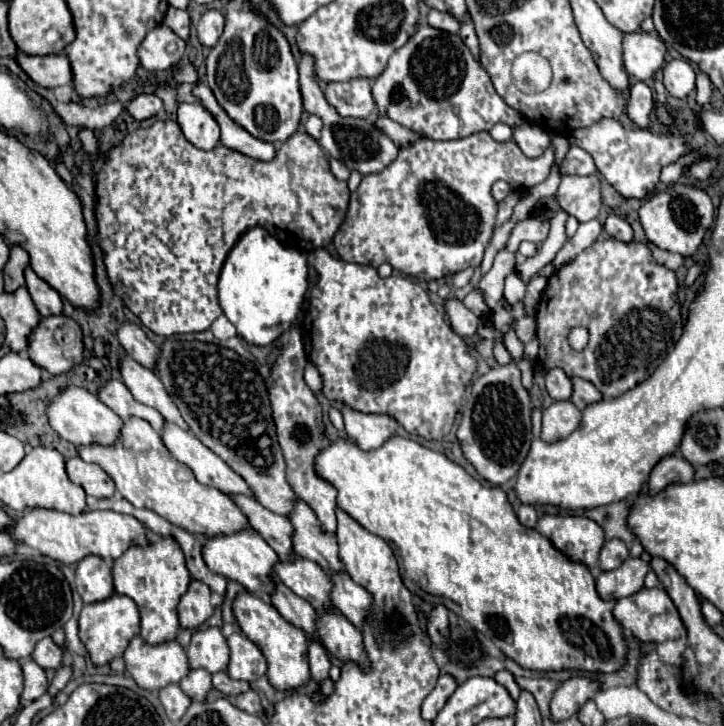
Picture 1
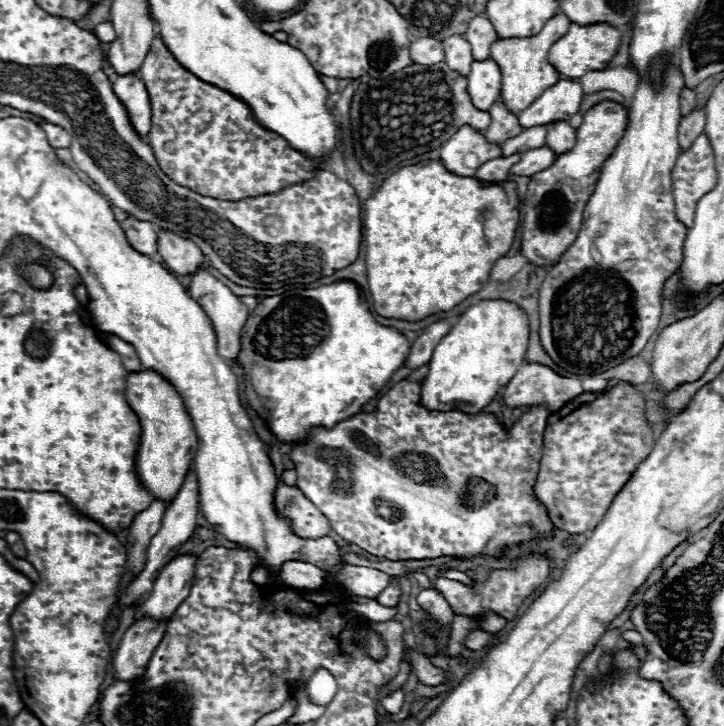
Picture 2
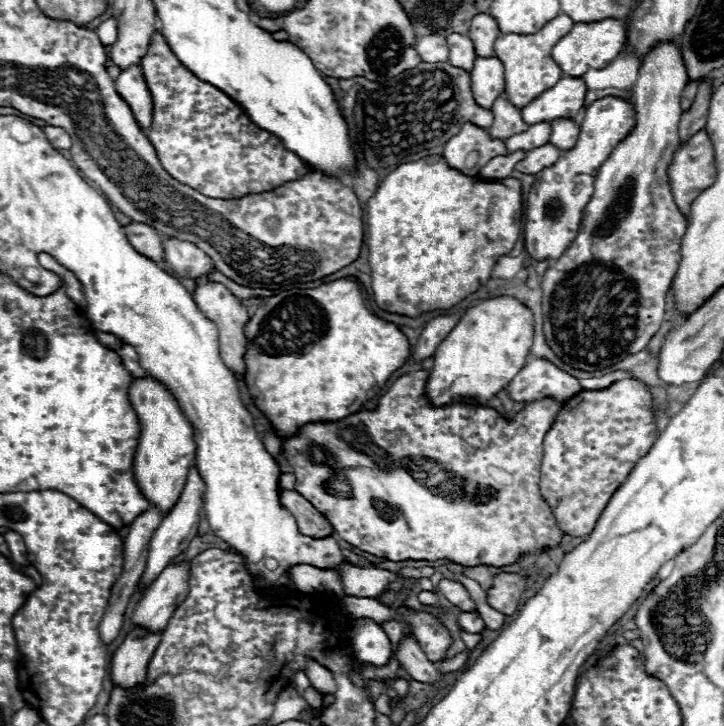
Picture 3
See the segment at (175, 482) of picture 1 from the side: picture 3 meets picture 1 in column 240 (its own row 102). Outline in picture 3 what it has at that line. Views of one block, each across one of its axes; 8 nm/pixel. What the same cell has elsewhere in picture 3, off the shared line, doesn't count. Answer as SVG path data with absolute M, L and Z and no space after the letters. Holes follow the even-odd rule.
M560 14L554 20L546 22L536 34L502 34L502 36L498 36L498 40L494 44L494 54L504 64L506 96L514 106L524 108L528 102L532 102L532 98L536 98L536 94L542 94L544 90L548 90L548 86L554 86L564 76L564 72L552 58L552 48L556 46L556 42L562 36L566 36L572 30L574 24L576 22L570 16Z

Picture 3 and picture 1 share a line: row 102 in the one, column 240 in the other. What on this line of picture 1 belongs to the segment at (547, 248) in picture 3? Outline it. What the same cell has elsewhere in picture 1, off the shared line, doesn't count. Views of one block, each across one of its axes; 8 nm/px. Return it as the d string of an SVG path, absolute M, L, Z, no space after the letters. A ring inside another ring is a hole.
M244 590L236 596L236 600L232 602L232 612L234 612L234 618L240 626L240 630L246 634L246 638L250 638L262 650L262 654L268 662L266 676L274 688L292 690L292 688L300 688L308 682L308 678L310 678L310 668L308 668L308 660L306 660L308 638L300 628L286 622L272 604L266 604L262 598L250 594L248 590Z

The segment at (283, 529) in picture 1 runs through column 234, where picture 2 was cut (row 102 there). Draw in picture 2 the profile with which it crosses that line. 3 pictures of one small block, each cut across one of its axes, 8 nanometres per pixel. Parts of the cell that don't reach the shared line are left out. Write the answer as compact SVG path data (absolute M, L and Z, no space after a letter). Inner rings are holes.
M502 100L494 102L488 112L492 114L492 122L486 128L486 134L492 138L492 142L504 142L504 138L512 138L512 134L520 134L520 130L524 130L518 122L518 116L510 112Z

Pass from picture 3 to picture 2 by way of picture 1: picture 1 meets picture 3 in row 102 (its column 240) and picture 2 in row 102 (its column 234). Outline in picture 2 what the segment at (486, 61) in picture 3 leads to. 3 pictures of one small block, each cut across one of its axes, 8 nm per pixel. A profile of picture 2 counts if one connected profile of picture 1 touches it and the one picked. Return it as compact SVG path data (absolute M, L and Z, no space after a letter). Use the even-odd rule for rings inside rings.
M474 60L472 70L468 74L468 94L472 94L472 104L478 110L490 110L490 106L500 98L502 88L502 72L500 66L488 60Z

